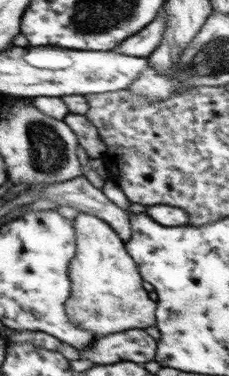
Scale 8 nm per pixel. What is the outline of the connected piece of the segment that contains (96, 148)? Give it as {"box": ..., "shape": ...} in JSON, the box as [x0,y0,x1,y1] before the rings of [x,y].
{"box":[62,113,106,158],"shape":[[[69,113],[62,121],[77,135],[78,143],[86,150],[89,158],[104,158],[106,144],[96,126],[85,115]]]}

